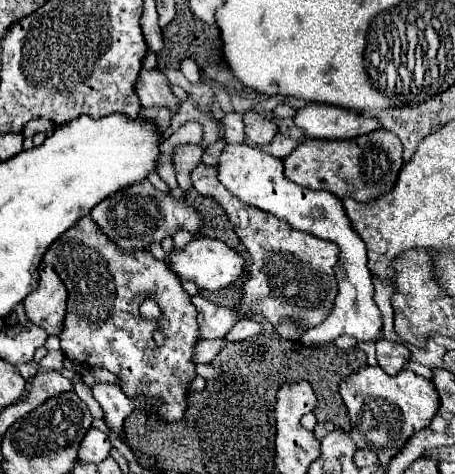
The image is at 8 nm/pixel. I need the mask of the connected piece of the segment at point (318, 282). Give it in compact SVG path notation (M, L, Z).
M198 165L192 171L192 185L198 193L214 197L224 207L228 219L234 225L234 231L238 233L240 241L244 243L244 247L254 259L250 267L250 277L244 283L244 297L240 303L240 313L228 311L228 307L208 303L200 295L190 297L196 307L200 339L222 339L226 331L238 321L238 317L246 313L262 315L272 325L276 325L280 317L298 317L302 325L306 327L320 325L324 317L330 315L334 307L334 297L338 295L336 277L334 277L334 265L338 263L338 247L324 239L316 239L314 235L308 235L304 231L292 229L288 223L284 223L282 219L266 211L240 203L216 179L216 167Z

